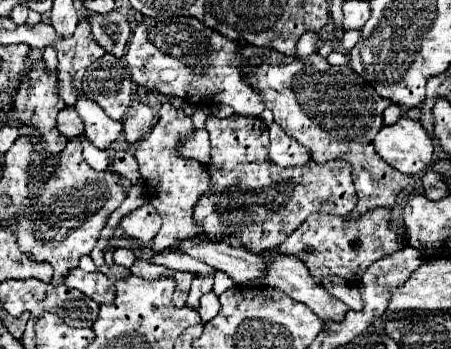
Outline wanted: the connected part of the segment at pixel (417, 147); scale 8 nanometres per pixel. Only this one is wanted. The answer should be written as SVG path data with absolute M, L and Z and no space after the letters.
M401 117L391 127L383 127L373 139L373 145L379 157L407 175L421 173L433 157L433 143L427 131L419 121L409 117Z

